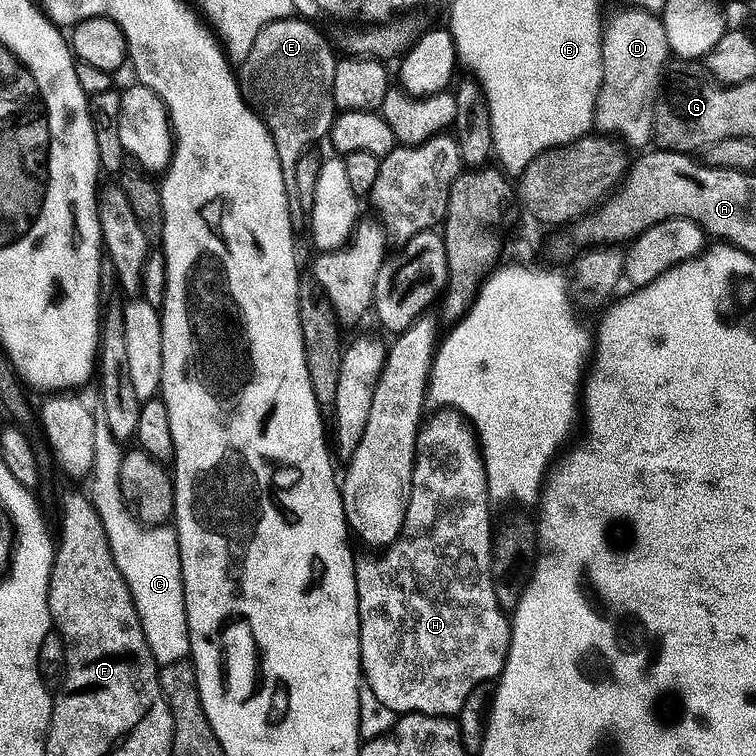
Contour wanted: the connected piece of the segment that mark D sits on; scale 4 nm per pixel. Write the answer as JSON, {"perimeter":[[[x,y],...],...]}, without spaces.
{"perimeter":[[[629,8],[629,12],[618,13],[609,24],[607,21],[604,28],[604,81],[596,103],[594,128],[597,133],[623,142],[629,149],[644,150],[653,143],[656,133],[656,102],[666,75],[670,51],[661,17],[643,8]]]}

